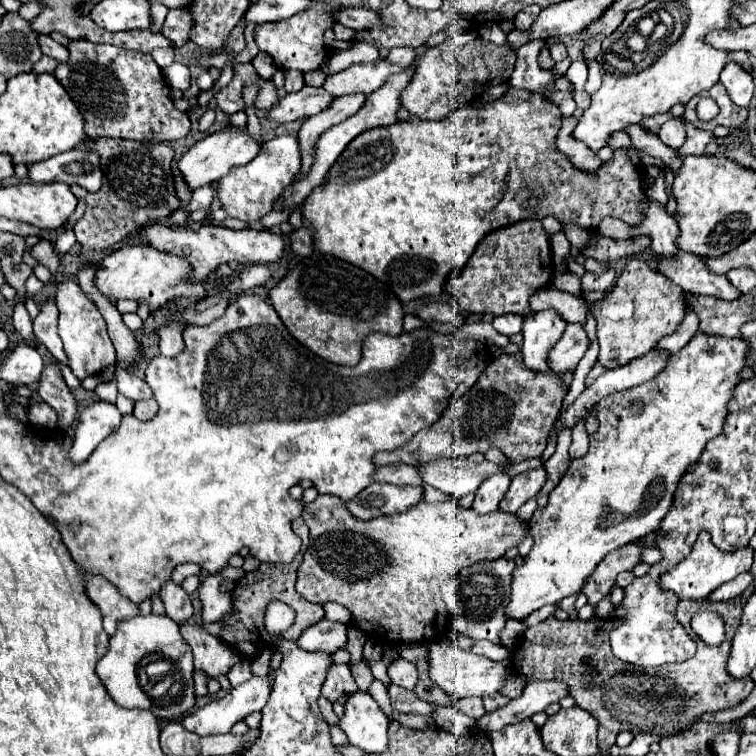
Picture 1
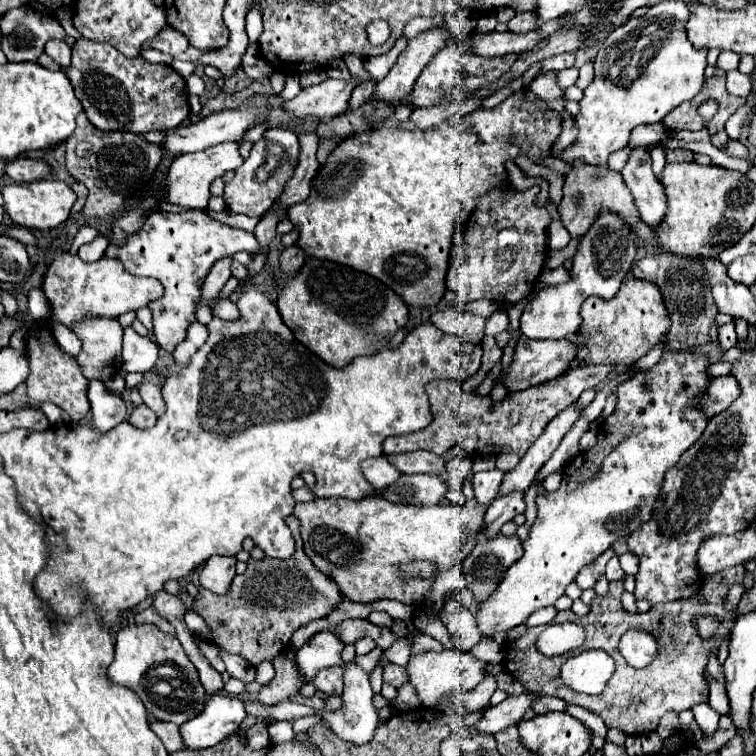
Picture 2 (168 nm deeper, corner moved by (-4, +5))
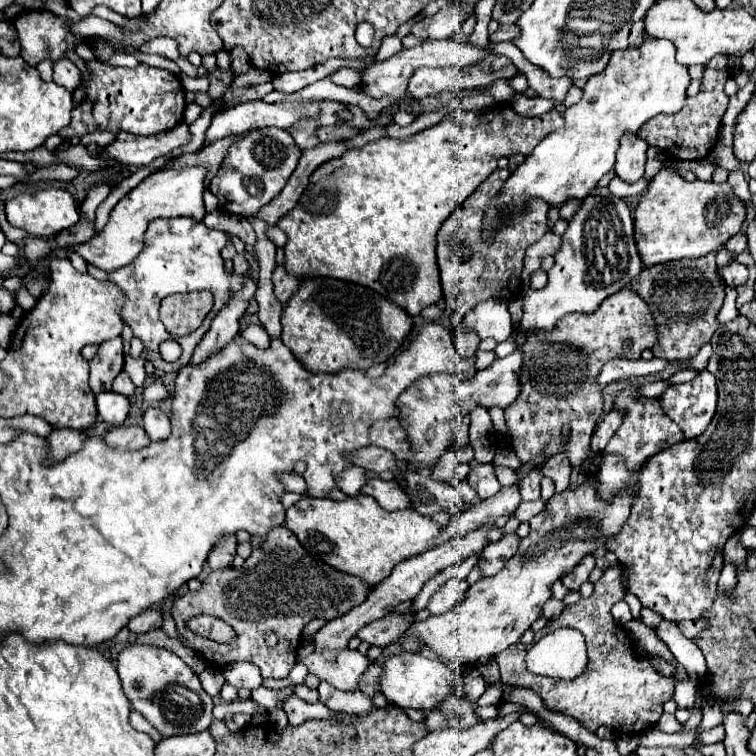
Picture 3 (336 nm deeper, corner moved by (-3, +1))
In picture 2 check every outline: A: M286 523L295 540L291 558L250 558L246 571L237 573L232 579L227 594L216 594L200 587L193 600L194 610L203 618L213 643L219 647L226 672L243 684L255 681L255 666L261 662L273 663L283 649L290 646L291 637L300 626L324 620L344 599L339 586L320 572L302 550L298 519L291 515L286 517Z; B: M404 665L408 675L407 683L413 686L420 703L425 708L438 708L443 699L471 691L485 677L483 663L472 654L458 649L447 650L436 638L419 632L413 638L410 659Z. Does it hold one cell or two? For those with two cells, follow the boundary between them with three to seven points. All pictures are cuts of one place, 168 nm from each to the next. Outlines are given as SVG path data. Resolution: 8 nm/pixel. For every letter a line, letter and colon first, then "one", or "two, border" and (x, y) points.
A: two, border (219, 649), (241, 655), (254, 666)
B: two, border (444, 649), (427, 650), (411, 653)

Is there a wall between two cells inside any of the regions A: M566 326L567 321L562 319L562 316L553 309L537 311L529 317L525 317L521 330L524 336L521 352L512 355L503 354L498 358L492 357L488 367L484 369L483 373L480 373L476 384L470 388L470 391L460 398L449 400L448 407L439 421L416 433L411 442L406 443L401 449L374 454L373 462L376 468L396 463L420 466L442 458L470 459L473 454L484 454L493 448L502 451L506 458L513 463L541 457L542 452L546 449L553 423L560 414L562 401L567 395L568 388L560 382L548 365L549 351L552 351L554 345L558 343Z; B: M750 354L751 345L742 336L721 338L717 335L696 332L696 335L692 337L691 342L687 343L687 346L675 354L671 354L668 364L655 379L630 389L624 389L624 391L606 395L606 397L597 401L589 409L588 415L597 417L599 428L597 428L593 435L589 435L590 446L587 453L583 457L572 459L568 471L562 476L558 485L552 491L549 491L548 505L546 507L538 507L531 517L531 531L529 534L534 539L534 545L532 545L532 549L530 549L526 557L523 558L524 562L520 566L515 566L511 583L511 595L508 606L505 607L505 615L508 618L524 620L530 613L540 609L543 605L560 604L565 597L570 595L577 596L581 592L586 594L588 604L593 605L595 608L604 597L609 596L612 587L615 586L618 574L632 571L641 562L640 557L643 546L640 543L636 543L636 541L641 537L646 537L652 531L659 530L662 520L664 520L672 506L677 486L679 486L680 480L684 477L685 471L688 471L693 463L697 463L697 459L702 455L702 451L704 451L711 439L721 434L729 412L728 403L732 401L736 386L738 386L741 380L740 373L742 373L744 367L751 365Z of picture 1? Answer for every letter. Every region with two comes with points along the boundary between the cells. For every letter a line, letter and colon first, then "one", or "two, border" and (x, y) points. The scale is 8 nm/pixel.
A: two, border (521, 352), (523, 363), (531, 370), (536, 372), (552, 372)
B: two, border (635, 542), (629, 542), (609, 552), (586, 579), (581, 589), (582, 591)

